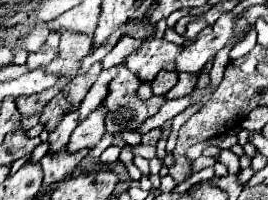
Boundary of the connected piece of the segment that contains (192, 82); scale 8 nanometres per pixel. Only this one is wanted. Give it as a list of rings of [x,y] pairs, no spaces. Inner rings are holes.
[[[182,72],[178,74],[176,85],[166,94],[166,98],[176,99],[190,94],[196,86],[198,80],[197,74]]]

